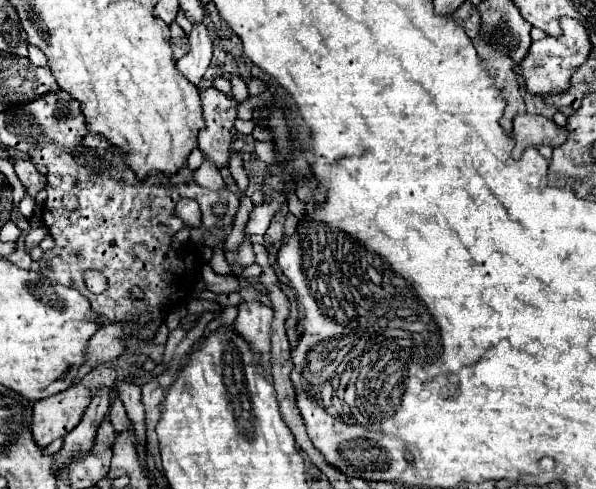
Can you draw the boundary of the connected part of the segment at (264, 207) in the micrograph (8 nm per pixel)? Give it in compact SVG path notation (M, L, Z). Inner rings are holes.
M286 188L284 192L274 192L272 194L272 200L264 200L260 206L254 206L252 214L250 214L250 220L246 224L246 234L266 234L268 230L268 224L272 220L272 216L278 212L280 204L286 200L286 194L288 194L290 188Z

